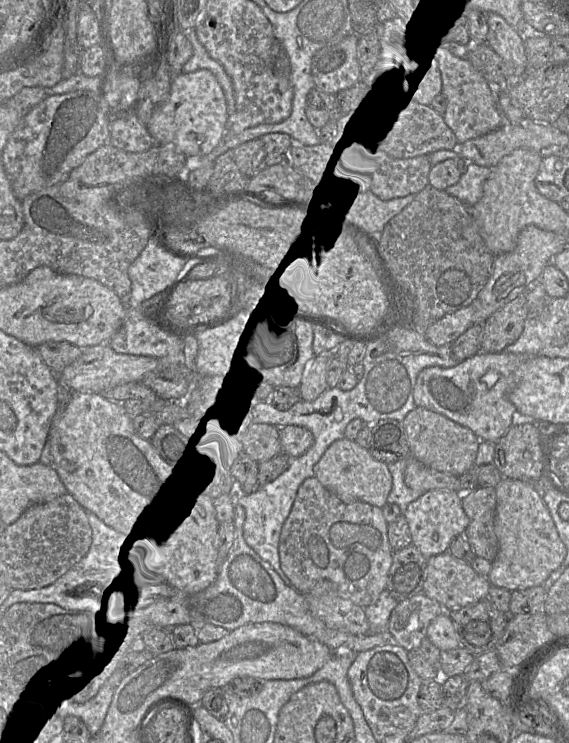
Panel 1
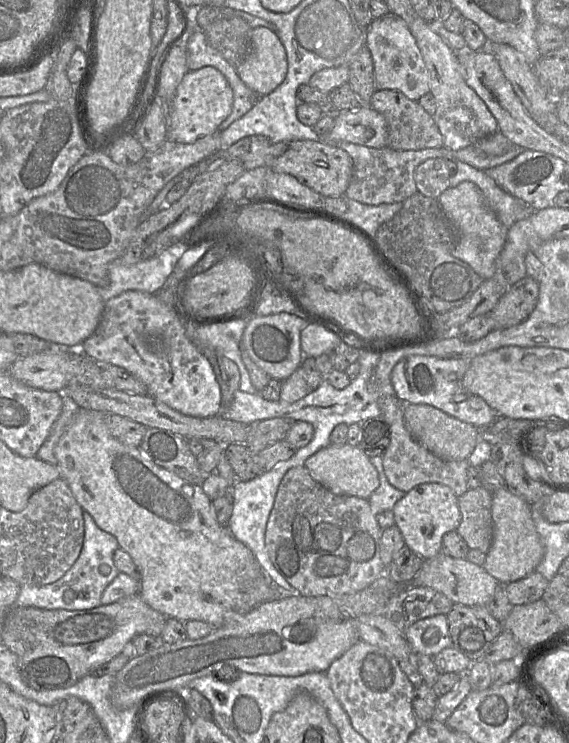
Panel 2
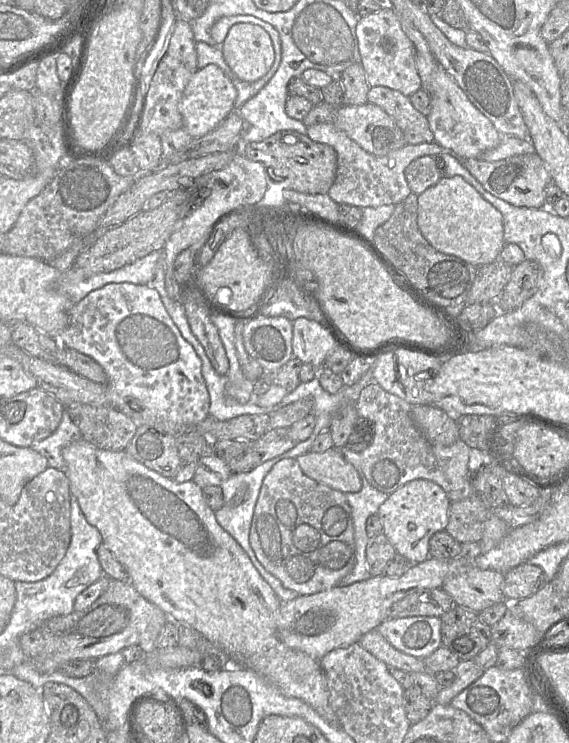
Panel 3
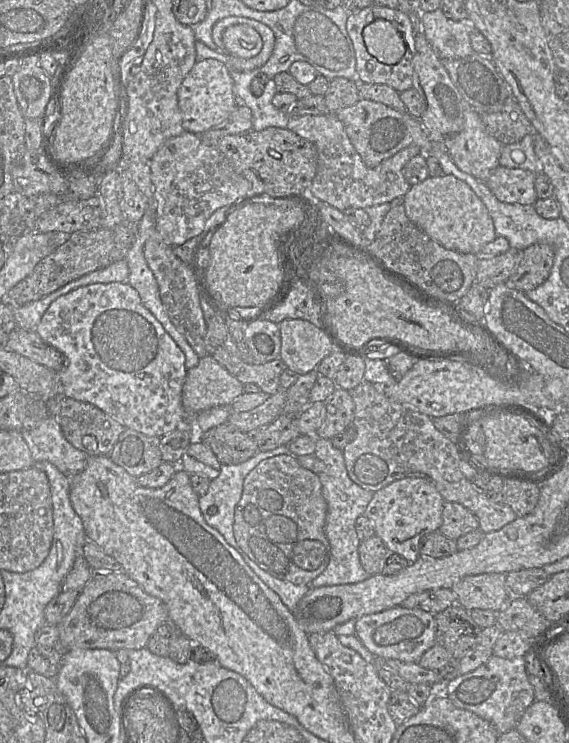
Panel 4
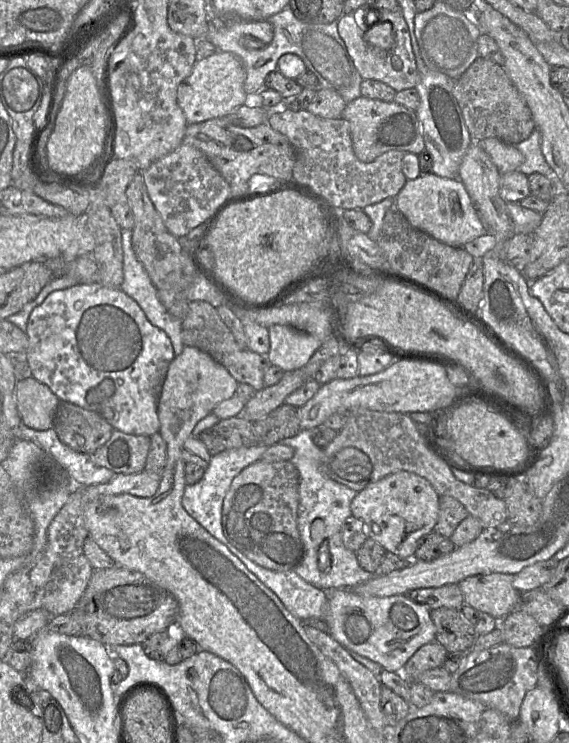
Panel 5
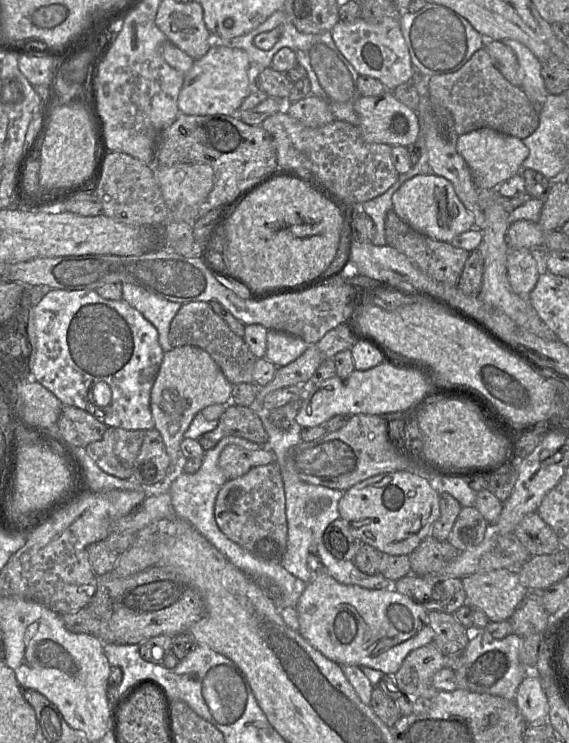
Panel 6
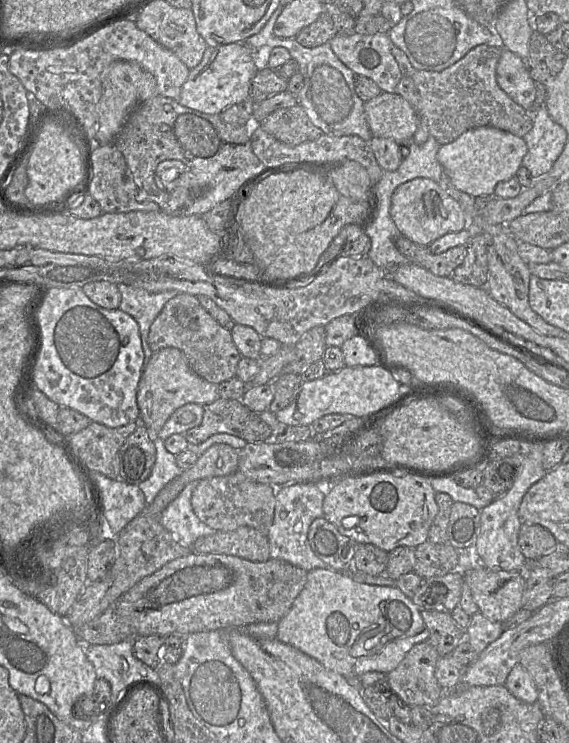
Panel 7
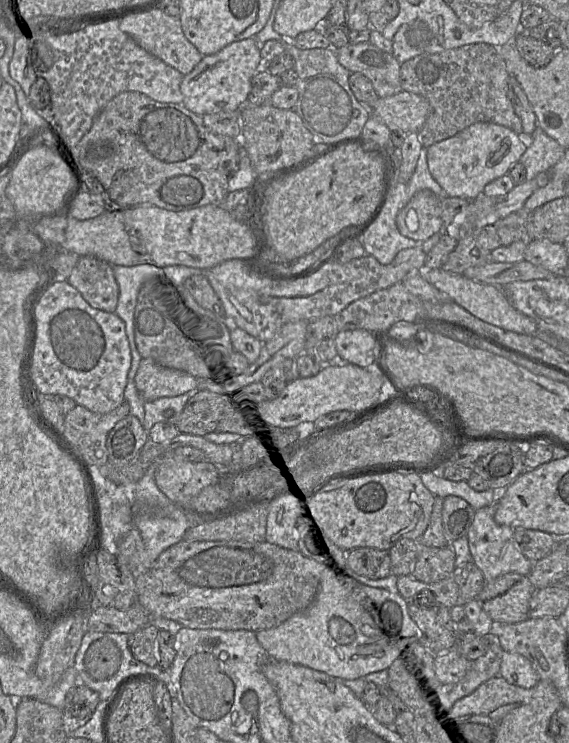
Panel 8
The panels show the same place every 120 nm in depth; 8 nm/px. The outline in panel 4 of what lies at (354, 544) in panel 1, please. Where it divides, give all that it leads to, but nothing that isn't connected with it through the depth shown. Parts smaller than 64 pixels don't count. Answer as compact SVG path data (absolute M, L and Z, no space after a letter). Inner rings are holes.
M276 455L262 460L243 482L241 498L235 508L233 533L238 546L268 574L296 585L307 585L327 567L330 547L324 527L327 503L317 474L303 468L296 456Z

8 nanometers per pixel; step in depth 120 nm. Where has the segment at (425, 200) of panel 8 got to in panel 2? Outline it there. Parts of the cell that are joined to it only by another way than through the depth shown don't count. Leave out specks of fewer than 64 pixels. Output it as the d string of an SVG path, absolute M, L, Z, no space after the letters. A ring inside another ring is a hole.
M463 181L446 189L437 200L446 217L458 229L458 242L452 255L469 264L484 279L492 278L497 257L506 241L507 229L487 205L480 189L473 182Z

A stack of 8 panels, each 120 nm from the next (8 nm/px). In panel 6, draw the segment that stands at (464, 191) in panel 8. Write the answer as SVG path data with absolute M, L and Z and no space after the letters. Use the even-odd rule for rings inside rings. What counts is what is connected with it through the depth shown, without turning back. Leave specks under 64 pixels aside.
M480 128L460 135L456 150L468 165L478 190L496 189L500 184L520 173L522 162L529 154L528 148L521 139L505 135L491 128Z

